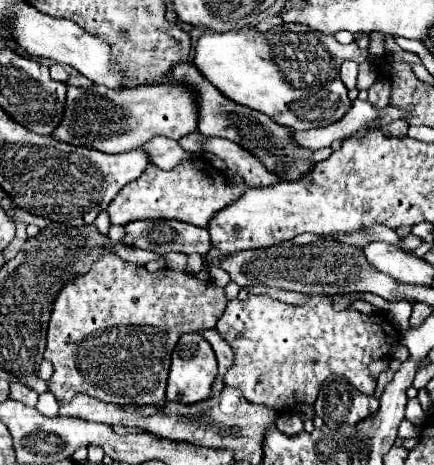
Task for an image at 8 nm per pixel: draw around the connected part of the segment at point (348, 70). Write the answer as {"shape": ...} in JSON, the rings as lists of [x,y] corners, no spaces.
{"shape":[[[345,61],[345,63],[341,65],[341,81],[343,81],[347,87],[355,87],[355,79],[357,79],[357,63]]]}

